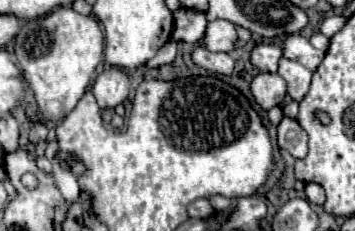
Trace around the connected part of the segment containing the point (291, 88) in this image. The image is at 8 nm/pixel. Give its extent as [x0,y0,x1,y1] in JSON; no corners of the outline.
[278,57,312,101]

